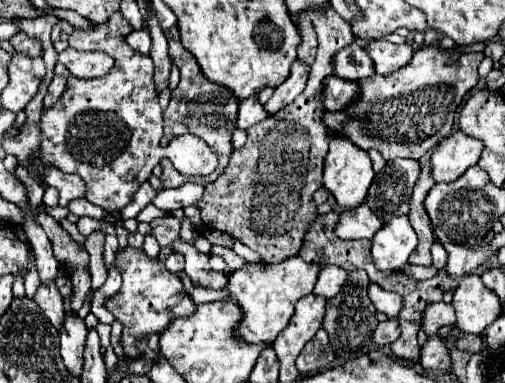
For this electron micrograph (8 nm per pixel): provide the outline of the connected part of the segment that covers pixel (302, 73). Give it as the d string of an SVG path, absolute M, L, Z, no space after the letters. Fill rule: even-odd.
M296 59L292 63L292 67L290 67L288 79L282 85L278 85L278 89L274 91L270 101L264 105L268 115L274 115L280 109L284 109L286 105L290 105L304 91L306 83L308 83L308 75L310 75L310 65L302 63L300 59Z

